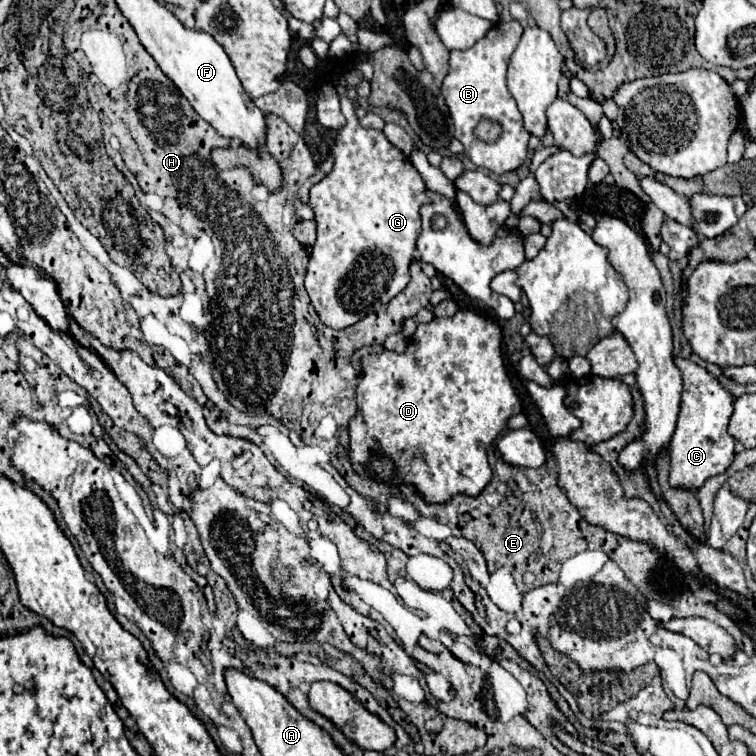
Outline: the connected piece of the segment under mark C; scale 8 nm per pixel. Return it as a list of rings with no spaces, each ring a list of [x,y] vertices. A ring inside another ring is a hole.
[[[676,357],[676,367],[682,373],[682,401],[680,401],[680,413],[674,437],[670,439],[670,485],[672,487],[686,487],[686,489],[698,489],[708,477],[724,473],[732,459],[734,459],[734,447],[736,439],[728,433],[728,419],[734,411],[732,403],[734,397],[728,389],[722,387],[722,383],[710,375],[704,367],[692,363],[690,359]]]

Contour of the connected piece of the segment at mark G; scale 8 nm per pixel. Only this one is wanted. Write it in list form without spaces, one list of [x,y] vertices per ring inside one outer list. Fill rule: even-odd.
[[[344,77],[336,81],[336,91],[348,123],[338,131],[336,143],[332,147],[334,169],[310,189],[310,205],[318,221],[318,239],[310,253],[306,291],[324,325],[332,329],[346,329],[364,315],[384,307],[408,285],[408,265],[414,259],[416,239],[420,233],[418,209],[426,204],[426,185],[410,159],[400,149],[396,149],[382,131],[364,129],[358,123],[356,105],[346,95]]]

